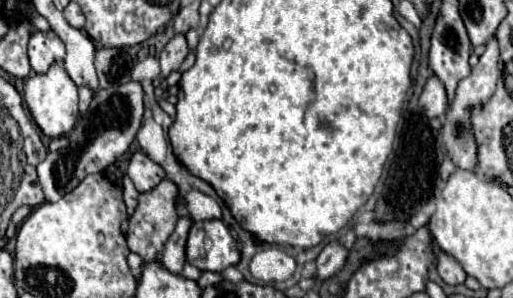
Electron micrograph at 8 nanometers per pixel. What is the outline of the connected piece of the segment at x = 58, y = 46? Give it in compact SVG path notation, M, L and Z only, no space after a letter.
M35 30L29 38L29 62L31 68L39 74L43 74L53 62L61 62L63 60L63 42L61 38L49 30L49 32L41 32Z

